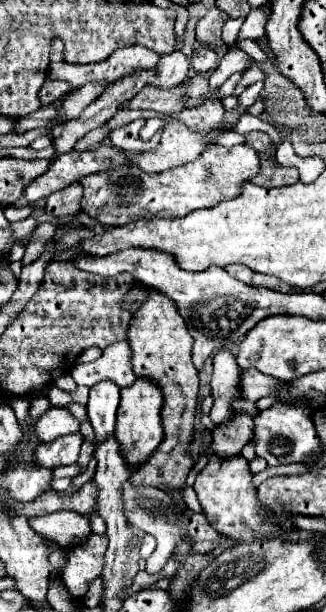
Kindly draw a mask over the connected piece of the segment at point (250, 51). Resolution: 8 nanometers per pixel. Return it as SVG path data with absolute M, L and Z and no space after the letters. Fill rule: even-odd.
M242 40L236 44L236 47L245 51L250 57L252 57L255 62L266 62L267 60L269 60L267 55L254 40Z

